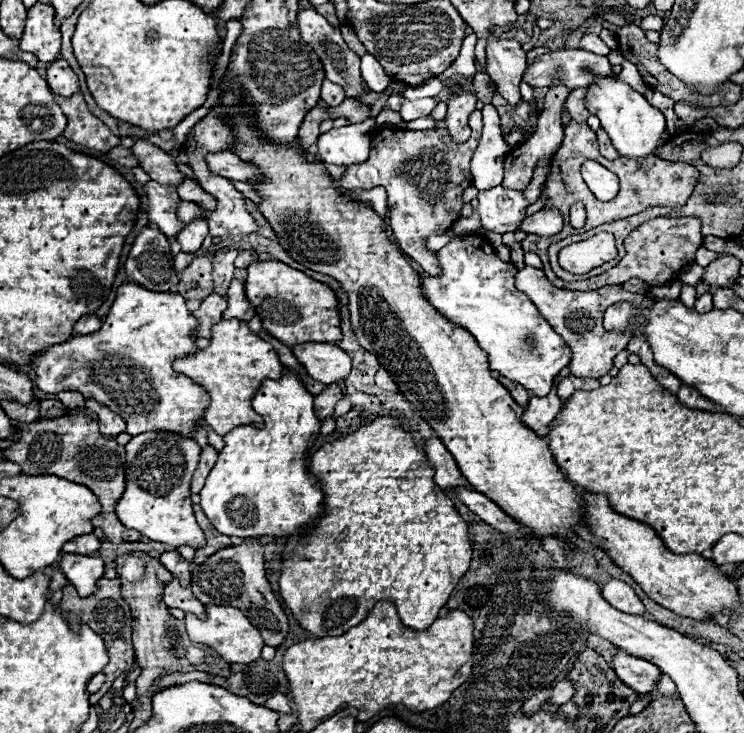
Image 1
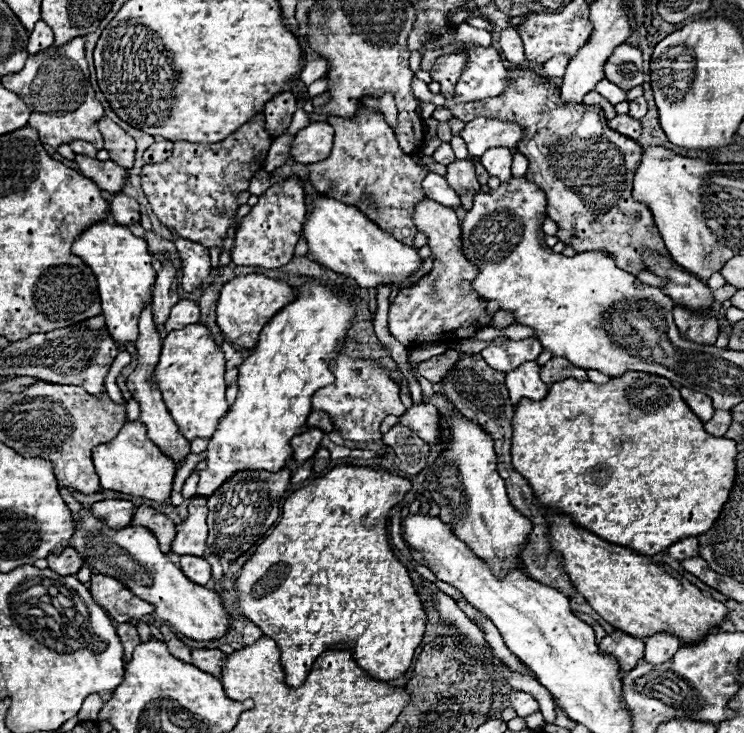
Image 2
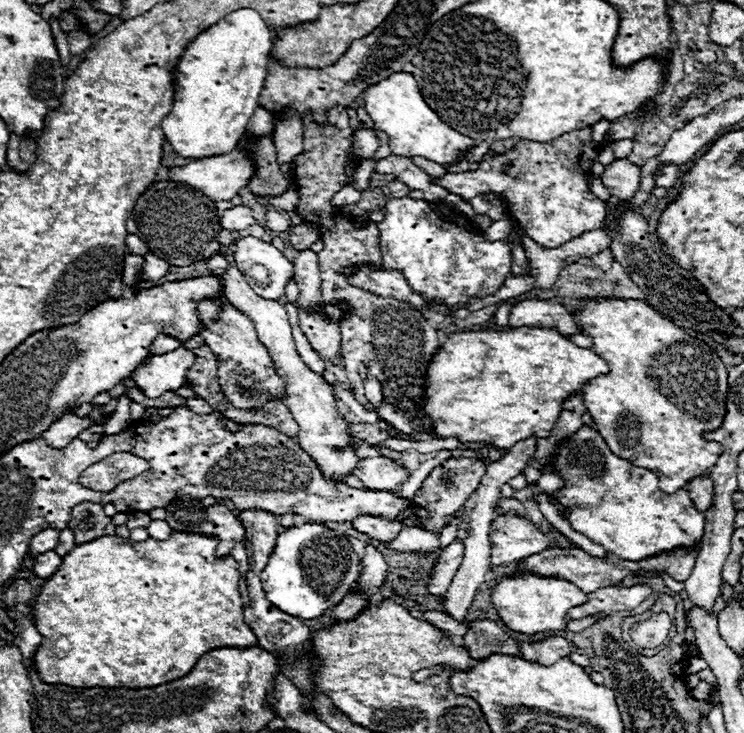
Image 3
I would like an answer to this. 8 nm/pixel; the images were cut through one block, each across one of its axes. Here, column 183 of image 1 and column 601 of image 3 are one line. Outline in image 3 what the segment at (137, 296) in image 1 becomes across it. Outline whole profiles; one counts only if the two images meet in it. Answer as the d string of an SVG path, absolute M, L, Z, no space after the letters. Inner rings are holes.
M582 298L578 304L574 310L576 324L594 340L594 352L610 366L608 374L584 384L582 402L612 452L640 468L660 472L660 488L668 494L684 488L694 476L708 474L722 454L720 446L702 438L702 432L720 428L726 412L728 374L720 356L640 300Z

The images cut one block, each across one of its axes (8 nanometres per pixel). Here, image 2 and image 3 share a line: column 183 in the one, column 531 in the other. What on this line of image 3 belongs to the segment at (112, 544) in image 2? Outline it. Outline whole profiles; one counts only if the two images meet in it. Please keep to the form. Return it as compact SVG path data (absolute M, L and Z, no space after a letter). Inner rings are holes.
M526 572L500 578L492 590L490 600L498 610L498 616L510 630L522 634L536 634L544 630L564 630L566 628L564 614L570 608L584 604L586 594L568 580L560 580L554 576L536 576Z

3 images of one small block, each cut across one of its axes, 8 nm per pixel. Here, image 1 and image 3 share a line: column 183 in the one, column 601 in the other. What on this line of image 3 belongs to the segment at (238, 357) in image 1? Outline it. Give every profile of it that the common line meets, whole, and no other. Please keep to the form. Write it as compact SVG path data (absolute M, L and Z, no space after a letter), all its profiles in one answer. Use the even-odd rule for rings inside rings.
M512 328L506 332L458 332L448 334L444 346L432 356L424 376L424 400L412 414L428 418L436 438L458 438L460 442L490 442L508 448L528 436L544 438L550 434L560 404L566 396L582 390L584 382L606 374L608 364L588 348L580 348L552 328Z

